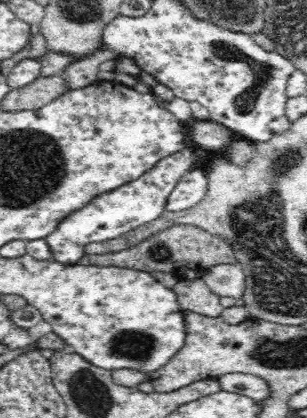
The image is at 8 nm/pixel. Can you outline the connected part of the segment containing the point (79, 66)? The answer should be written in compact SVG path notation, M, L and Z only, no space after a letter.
M102 47L93 54L78 58L65 68L62 74L67 82L67 89L79 89L98 81L97 72L105 61L117 60L120 57L109 47Z

